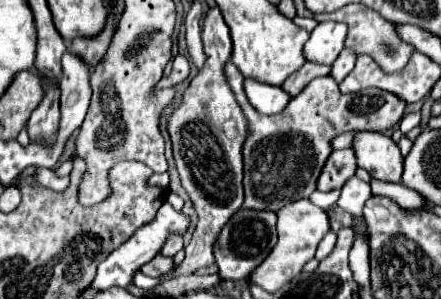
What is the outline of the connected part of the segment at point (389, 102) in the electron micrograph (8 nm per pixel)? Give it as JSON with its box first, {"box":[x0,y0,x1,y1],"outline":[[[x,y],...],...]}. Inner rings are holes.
{"box":[224,62,406,210],"outline":[[[228,62],[224,66],[224,76],[248,120],[248,134],[242,146],[244,156],[244,194],[246,200],[242,208],[250,210],[274,210],[282,206],[308,198],[316,190],[316,178],[330,156],[330,140],[344,132],[376,130],[382,132],[392,128],[404,114],[406,102],[378,88],[366,88],[354,94],[342,94],[338,82],[332,76],[316,78],[310,82],[284,112],[278,116],[258,114],[244,94],[244,78],[240,70]]]}

